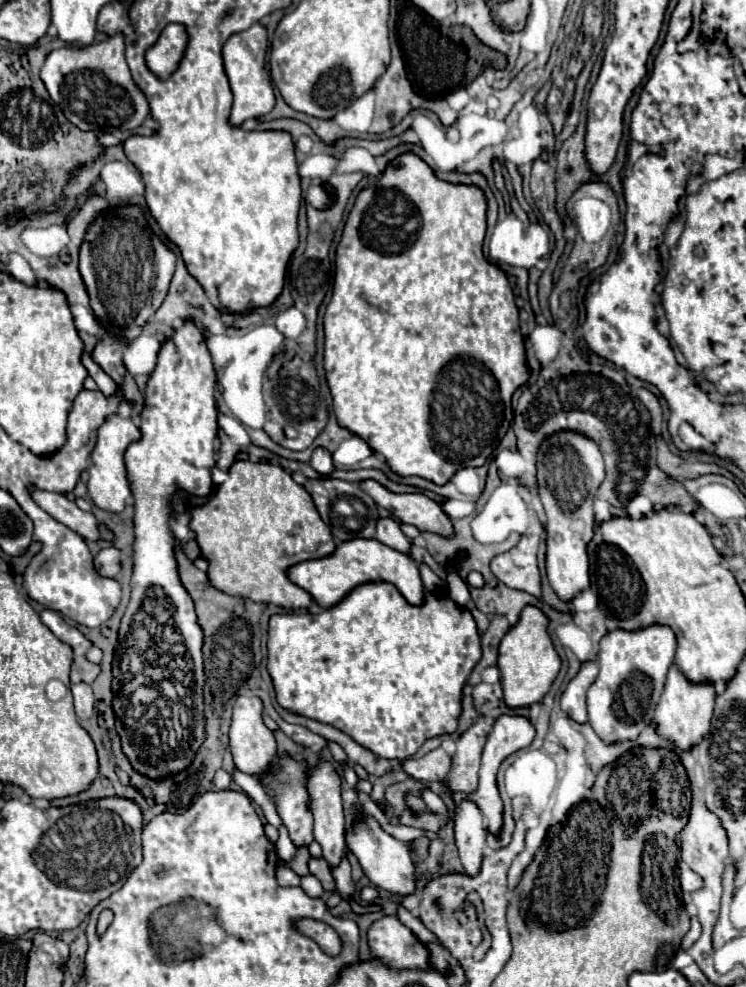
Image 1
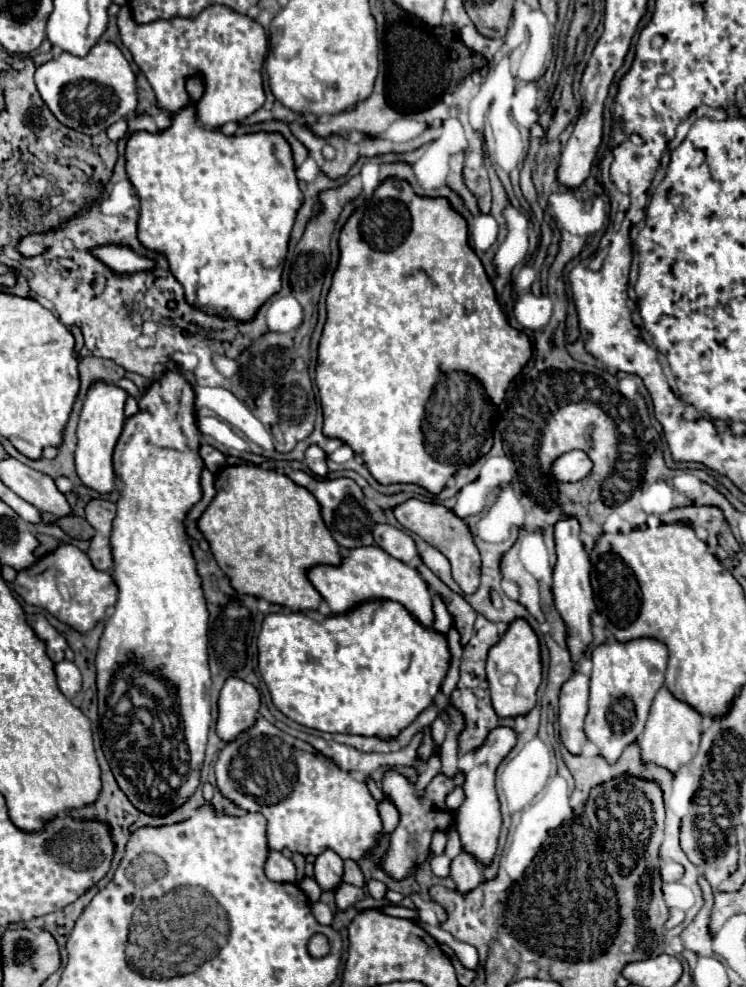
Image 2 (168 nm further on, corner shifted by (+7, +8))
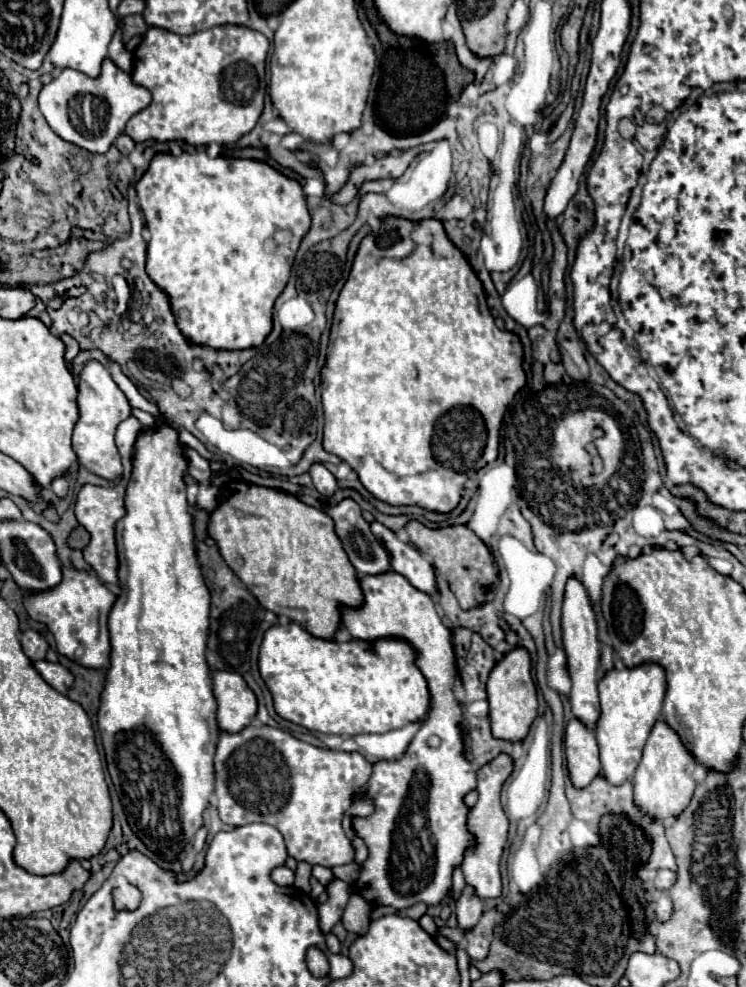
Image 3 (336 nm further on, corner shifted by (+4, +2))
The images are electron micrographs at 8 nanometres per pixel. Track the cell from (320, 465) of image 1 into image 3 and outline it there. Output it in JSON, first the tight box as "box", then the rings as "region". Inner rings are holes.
{"box":[309,463,337,499],"region":[[[315,463],[309,473],[311,473],[311,477],[313,477],[315,489],[319,491],[319,495],[321,495],[323,499],[331,497],[331,495],[337,491],[337,481],[335,481],[335,477],[333,477],[321,463]]]}

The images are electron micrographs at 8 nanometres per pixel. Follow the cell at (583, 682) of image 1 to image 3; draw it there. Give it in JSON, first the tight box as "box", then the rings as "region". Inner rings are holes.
{"box":[565,719,601,789],"region":[[[571,719],[565,729],[565,757],[571,783],[577,789],[587,787],[601,773],[595,735],[577,719]]]}

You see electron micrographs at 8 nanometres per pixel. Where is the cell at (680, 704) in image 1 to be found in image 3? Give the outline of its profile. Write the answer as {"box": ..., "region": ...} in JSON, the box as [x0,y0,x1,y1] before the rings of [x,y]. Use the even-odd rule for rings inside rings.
{"box":[633,719,697,823],"region":[[[659,719],[647,739],[647,745],[643,749],[643,759],[633,775],[633,801],[635,805],[653,821],[667,823],[675,817],[681,817],[681,813],[687,809],[693,791],[695,791],[695,779],[693,773],[697,769],[695,759],[687,753],[685,745],[679,741],[679,735],[663,721]]]}

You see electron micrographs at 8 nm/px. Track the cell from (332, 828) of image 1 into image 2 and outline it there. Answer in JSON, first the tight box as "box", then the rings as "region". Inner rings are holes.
{"box":[314,851,342,891],"region":[[[322,851],[314,863],[314,879],[322,891],[334,891],[342,881],[342,859],[334,851]]]}

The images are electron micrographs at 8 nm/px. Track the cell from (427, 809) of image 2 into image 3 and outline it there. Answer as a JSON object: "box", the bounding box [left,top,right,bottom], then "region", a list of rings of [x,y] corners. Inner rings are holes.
{"box":[341,571,477,911],"region":[[[391,571],[385,575],[361,577],[361,589],[365,595],[363,607],[343,609],[341,611],[343,625],[355,639],[361,639],[367,643],[375,639],[383,639],[383,637],[405,639],[415,649],[417,653],[415,663],[421,669],[423,677],[427,679],[431,707],[429,707],[427,719],[423,721],[421,729],[413,737],[405,755],[395,761],[377,761],[373,765],[373,773],[365,789],[353,797],[353,803],[371,799],[375,807],[373,813],[367,817],[353,817],[353,831],[357,837],[365,841],[369,849],[369,857],[361,865],[359,879],[353,883],[353,893],[359,893],[359,897],[363,897],[365,901],[371,901],[371,907],[389,905],[397,911],[405,911],[413,907],[415,903],[437,905],[451,893],[453,871],[463,863],[465,853],[477,845],[473,833],[467,829],[469,807],[465,805],[465,795],[477,787],[477,779],[475,779],[473,765],[463,755],[465,751],[465,737],[461,731],[463,711],[461,711],[461,703],[457,701],[453,693],[453,683],[457,675],[453,639],[451,639],[451,631],[443,625],[441,617],[437,615],[433,599],[427,593],[415,589],[403,575]],[[433,735],[439,739],[437,747],[429,747],[427,743],[427,739]]]}

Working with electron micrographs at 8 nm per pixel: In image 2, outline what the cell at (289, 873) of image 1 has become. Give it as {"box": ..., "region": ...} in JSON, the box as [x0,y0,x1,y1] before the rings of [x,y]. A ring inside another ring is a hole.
{"box":[266,851,296,883],"region":[[[270,851],[266,859],[266,877],[270,881],[288,881],[296,883],[296,867],[294,863],[284,857],[280,851]]]}

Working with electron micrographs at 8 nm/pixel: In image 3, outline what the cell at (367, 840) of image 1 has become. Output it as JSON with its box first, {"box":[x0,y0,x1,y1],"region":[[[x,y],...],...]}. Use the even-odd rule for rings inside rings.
{"box":[215,725,371,867],"region":[[[247,725],[239,733],[221,731],[221,741],[215,755],[215,797],[217,811],[223,823],[231,827],[243,827],[249,823],[275,825],[287,845],[287,853],[295,861],[307,861],[311,865],[335,867],[353,861],[351,841],[345,837],[341,819],[351,807],[351,797],[367,783],[371,775],[371,763],[361,753],[341,753],[331,749],[319,749],[311,743],[295,739],[283,729],[269,725]]]}

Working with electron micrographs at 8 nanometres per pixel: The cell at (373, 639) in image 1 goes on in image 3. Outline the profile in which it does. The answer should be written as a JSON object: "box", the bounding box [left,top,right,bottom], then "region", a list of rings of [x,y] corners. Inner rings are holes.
{"box":[259,621,429,737],"region":[[[291,621],[267,629],[259,651],[259,671],[273,695],[275,711],[283,719],[327,735],[353,737],[359,733],[387,733],[407,723],[421,721],[429,711],[427,681],[415,665],[413,647],[403,639],[379,639],[371,645],[363,641],[337,643],[317,639],[299,623]]]}

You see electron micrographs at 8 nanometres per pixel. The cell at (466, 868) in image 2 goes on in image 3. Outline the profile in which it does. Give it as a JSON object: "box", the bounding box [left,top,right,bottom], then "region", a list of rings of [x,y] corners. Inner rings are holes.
{"box":[457,887,483,933],"region":[[[465,887],[461,897],[457,899],[457,927],[465,933],[467,929],[473,929],[481,915],[483,915],[483,901],[475,895],[471,887]]]}

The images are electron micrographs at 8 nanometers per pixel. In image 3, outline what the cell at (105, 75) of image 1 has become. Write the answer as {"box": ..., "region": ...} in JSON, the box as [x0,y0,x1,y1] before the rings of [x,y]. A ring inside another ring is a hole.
{"box":[39,59,151,153],"region":[[[111,59],[103,61],[101,77],[91,79],[81,71],[65,69],[39,93],[39,107],[49,127],[63,139],[89,153],[107,153],[113,141],[123,133],[127,121],[151,103],[151,93],[139,87]]]}

